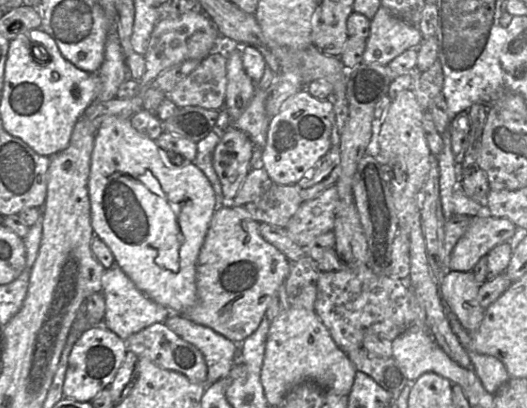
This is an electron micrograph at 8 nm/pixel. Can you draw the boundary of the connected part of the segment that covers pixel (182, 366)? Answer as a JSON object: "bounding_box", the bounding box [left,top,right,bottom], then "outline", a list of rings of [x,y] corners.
{"bounding_box":[126,323,207,384],"outline":[[[154,323],[131,335],[126,340],[126,345],[127,349],[139,358],[145,357],[163,369],[179,372],[192,382],[206,384],[207,365],[202,352],[193,344],[183,340],[165,323]]]}

